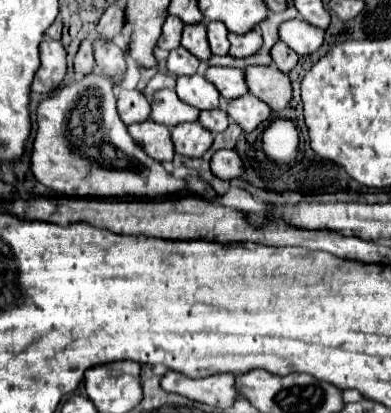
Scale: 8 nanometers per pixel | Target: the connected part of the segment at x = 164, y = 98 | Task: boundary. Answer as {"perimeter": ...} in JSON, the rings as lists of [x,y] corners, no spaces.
{"perimeter":[[[161,89],[153,95],[151,101],[151,119],[155,123],[163,123],[167,127],[175,127],[179,123],[197,121],[199,109],[183,103],[173,89]]]}

